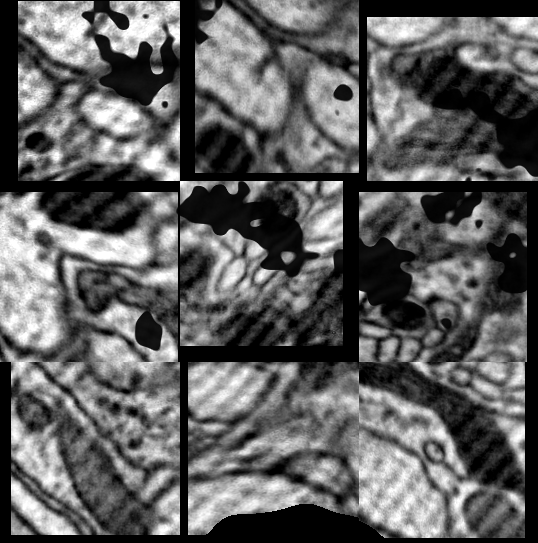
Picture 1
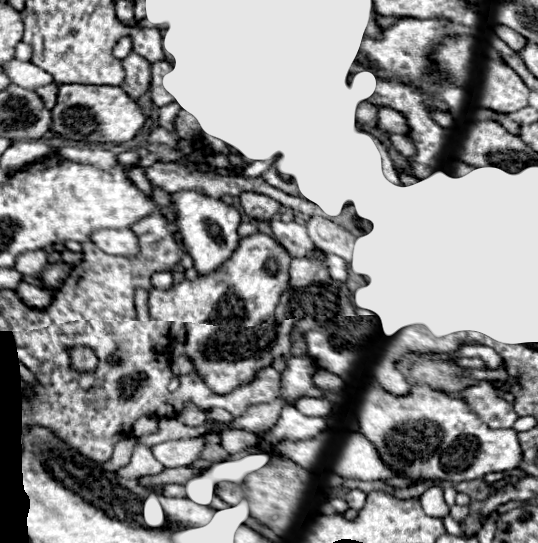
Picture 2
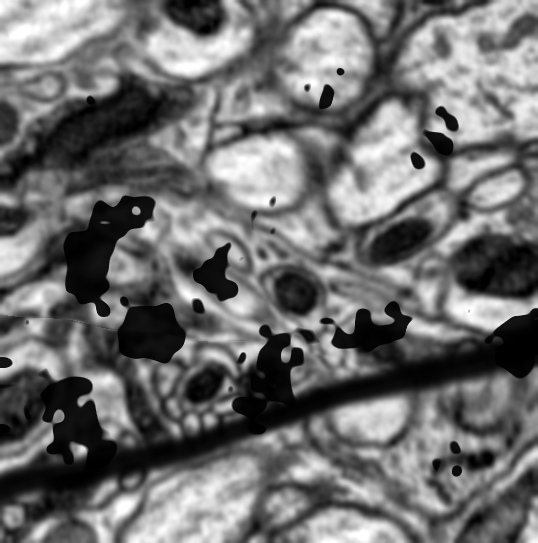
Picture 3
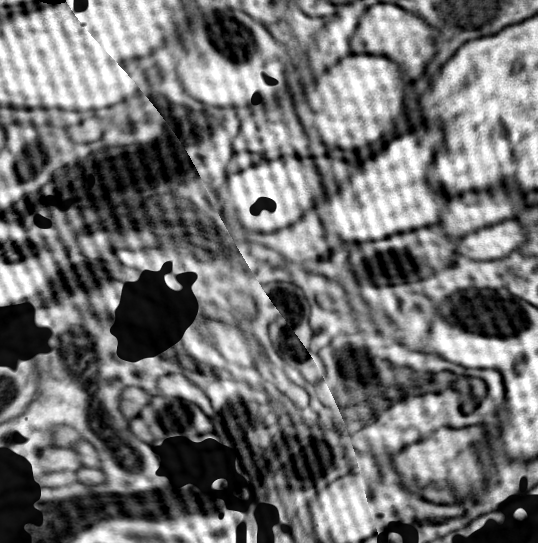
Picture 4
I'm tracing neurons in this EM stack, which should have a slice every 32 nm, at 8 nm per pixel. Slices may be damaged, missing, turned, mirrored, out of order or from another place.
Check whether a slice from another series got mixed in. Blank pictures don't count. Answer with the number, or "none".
2

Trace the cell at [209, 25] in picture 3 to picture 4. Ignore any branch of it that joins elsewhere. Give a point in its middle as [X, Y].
[232, 60]

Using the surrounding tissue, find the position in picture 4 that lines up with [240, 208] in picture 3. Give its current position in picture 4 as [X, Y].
[246, 232]

